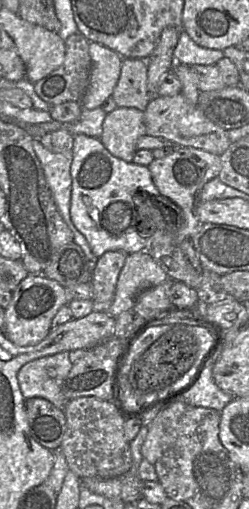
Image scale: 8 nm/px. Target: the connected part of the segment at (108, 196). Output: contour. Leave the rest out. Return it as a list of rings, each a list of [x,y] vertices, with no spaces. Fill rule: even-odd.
[[[85,134],[74,135],[72,153],[73,153],[73,161],[71,164],[72,192],[71,192],[71,202],[70,202],[70,215],[71,215],[71,219],[74,225],[76,226],[76,228],[87,239],[93,253],[99,258],[101,255],[103,255],[107,251],[122,250],[126,252],[127,254],[146,251],[147,250],[147,239],[149,236],[148,229],[151,228],[151,226],[149,225],[149,222],[146,222],[145,220],[141,220],[141,219],[138,220],[138,211],[137,211],[137,206],[135,203],[135,195],[138,192],[146,192],[148,193],[149,196],[152,196],[150,197],[150,199],[152,199],[153,201],[156,200],[157,202],[163,204],[166,210],[169,209],[169,206],[172,207],[173,209],[176,208],[175,213],[178,213],[179,212],[178,210],[180,208],[177,205],[175,205],[171,200],[169,200],[168,198],[160,194],[159,190],[157,189],[157,187],[155,186],[152,180],[152,176],[151,176],[148,166],[138,165],[133,162],[126,162],[124,160],[121,160],[113,156],[104,147],[104,145],[101,143],[99,138],[91,137]]]

